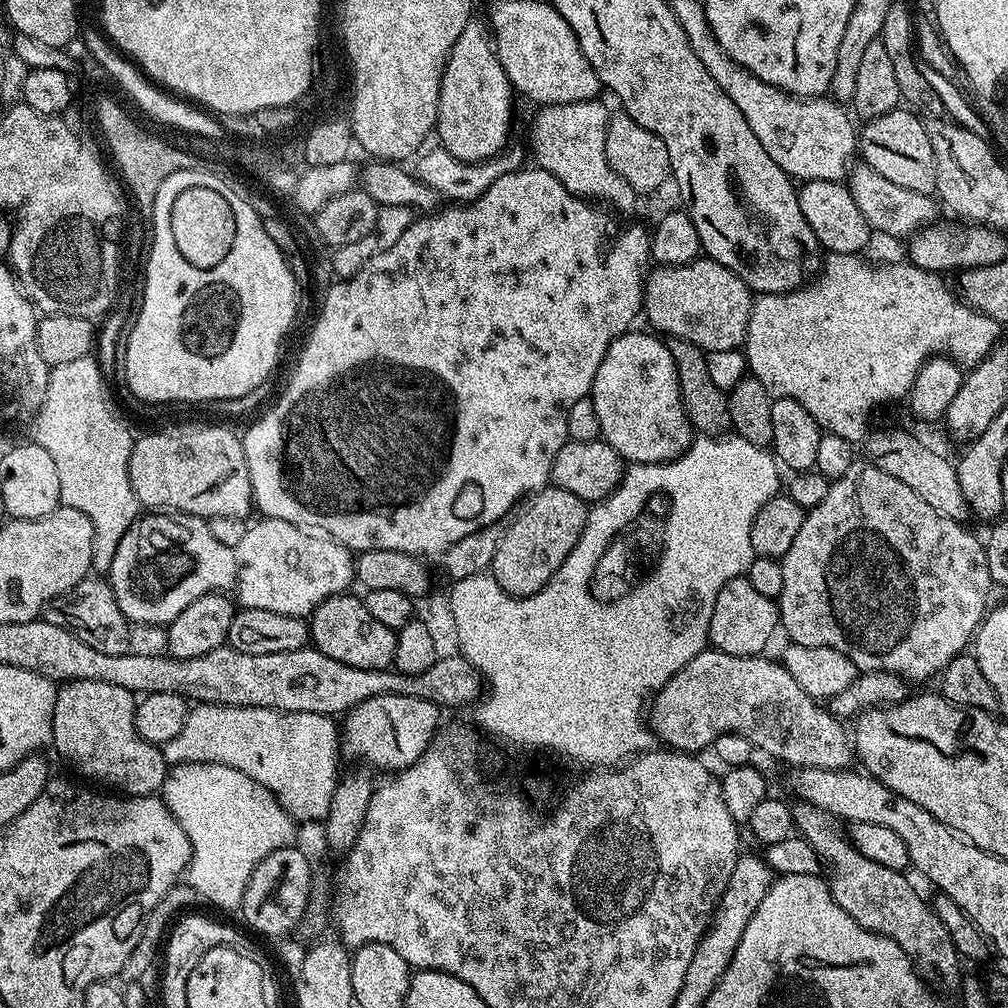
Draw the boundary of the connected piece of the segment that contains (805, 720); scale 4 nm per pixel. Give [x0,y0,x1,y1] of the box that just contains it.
[646,647,854,770]

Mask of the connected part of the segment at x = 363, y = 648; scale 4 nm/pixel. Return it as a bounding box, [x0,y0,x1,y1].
[310,594,396,670]

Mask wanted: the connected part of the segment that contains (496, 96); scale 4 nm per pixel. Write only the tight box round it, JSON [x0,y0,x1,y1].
[434,20,514,164]

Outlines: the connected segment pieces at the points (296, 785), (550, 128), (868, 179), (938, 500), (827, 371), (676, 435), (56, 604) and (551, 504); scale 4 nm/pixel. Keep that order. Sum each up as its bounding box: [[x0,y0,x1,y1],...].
[[162,704,342,822],[532,98,638,212],[846,162,938,237],[862,428,965,520],[742,252,1002,442],[590,331,694,464],[43,578,133,654],[490,486,589,596]]

